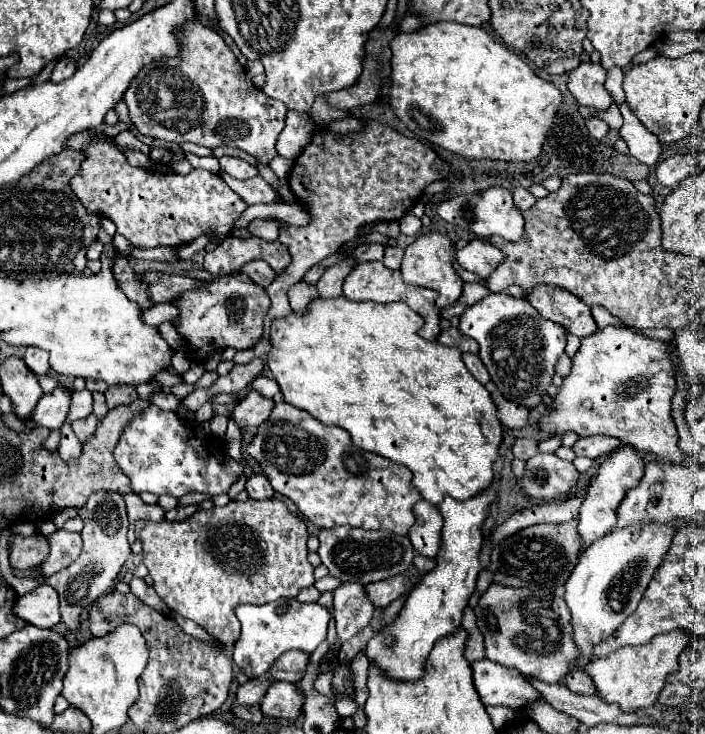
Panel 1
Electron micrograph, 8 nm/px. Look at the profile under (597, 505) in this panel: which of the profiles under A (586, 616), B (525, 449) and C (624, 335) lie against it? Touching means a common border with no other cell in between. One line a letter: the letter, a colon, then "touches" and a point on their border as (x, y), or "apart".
A: touches (596, 540)
B: apart
C: touches (631, 445)

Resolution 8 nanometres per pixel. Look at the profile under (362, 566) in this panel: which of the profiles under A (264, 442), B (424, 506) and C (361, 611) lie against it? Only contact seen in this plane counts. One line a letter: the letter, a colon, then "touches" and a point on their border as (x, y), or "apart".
A: touches (365, 529)
B: touches (412, 544)
C: touches (354, 582)

